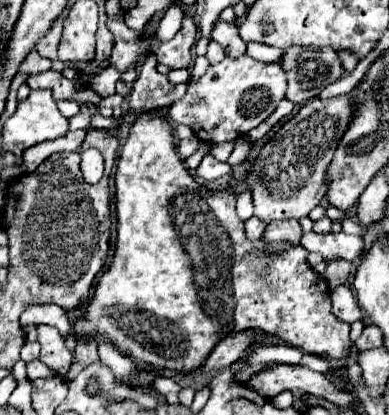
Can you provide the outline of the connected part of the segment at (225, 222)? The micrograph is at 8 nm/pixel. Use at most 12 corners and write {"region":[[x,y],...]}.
{"region":[[165,115],[121,149],[77,337],[191,371],[247,329],[347,359],[301,245],[263,249]]}

